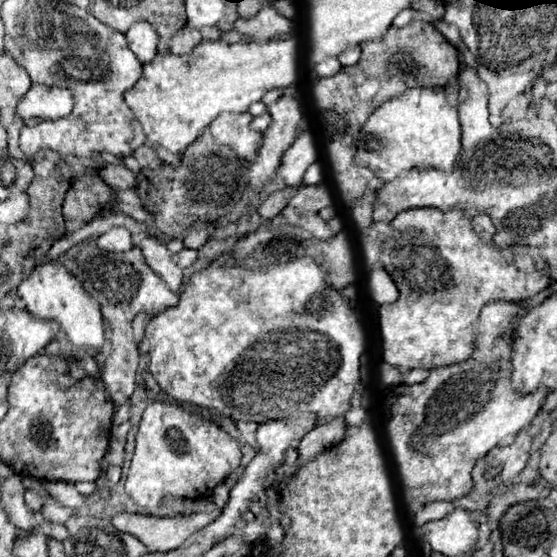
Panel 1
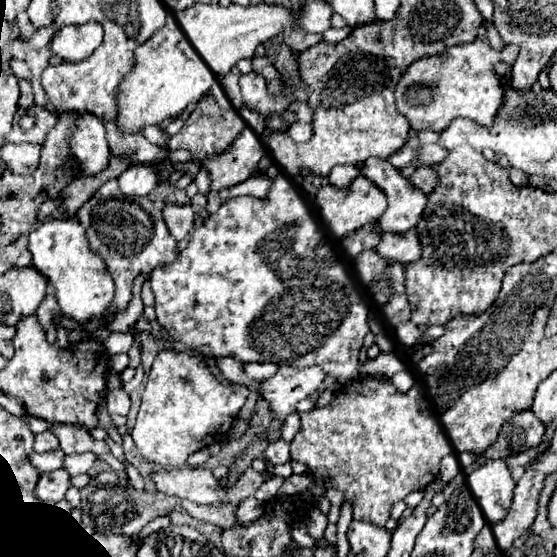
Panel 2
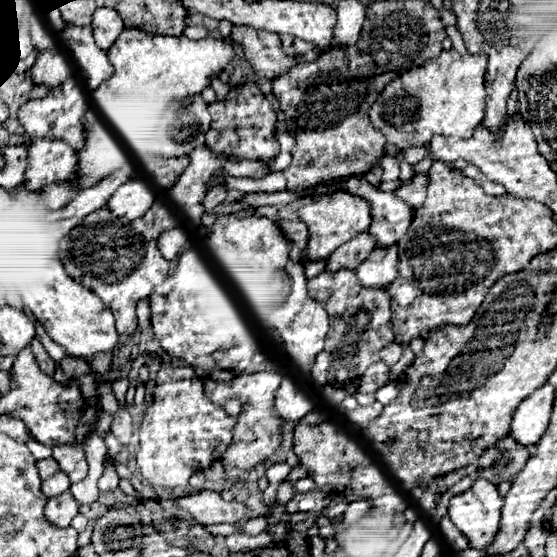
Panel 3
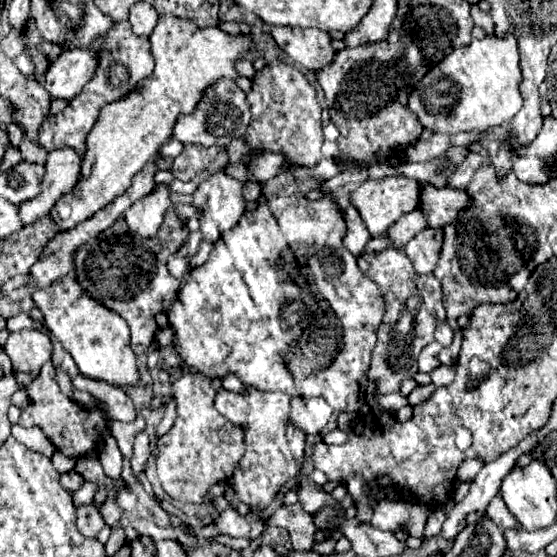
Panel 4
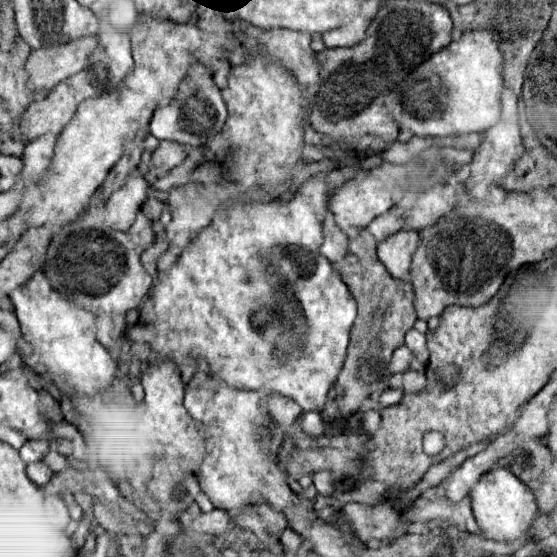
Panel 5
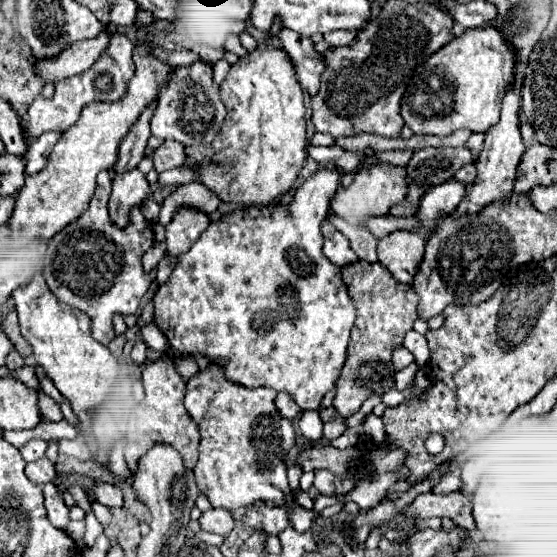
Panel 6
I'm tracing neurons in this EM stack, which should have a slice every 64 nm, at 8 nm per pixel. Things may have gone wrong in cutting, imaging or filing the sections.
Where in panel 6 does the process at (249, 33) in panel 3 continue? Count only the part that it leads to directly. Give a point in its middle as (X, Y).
(310, 65)

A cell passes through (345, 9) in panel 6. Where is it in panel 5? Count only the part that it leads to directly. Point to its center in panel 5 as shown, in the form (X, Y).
(330, 5)

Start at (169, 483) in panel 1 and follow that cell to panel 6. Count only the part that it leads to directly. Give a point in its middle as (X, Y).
(161, 418)

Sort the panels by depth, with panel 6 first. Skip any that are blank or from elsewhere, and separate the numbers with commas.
6, 5, 4, 3, 2, 1

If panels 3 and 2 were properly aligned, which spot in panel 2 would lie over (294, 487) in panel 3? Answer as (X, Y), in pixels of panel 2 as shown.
(294, 471)

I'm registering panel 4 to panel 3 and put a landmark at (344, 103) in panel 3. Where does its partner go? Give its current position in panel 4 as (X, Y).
(381, 91)

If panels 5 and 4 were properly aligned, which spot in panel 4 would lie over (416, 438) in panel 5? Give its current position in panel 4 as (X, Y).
(448, 434)

